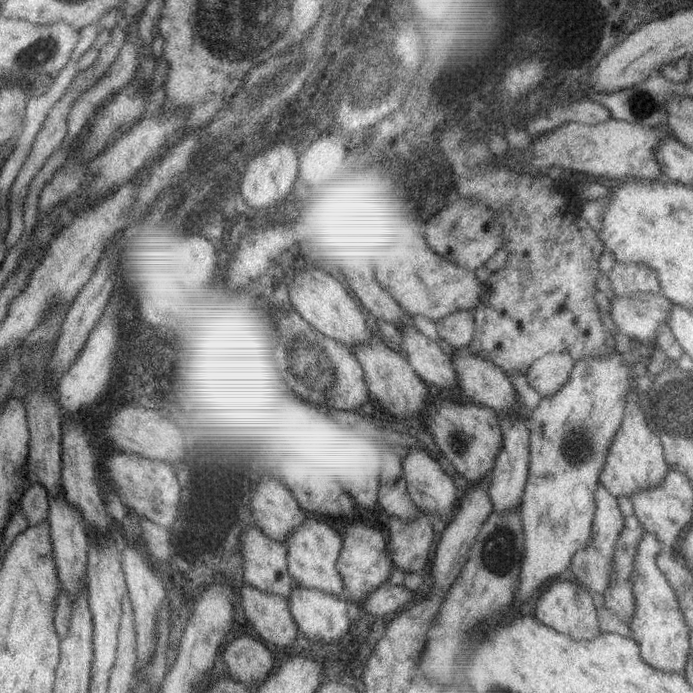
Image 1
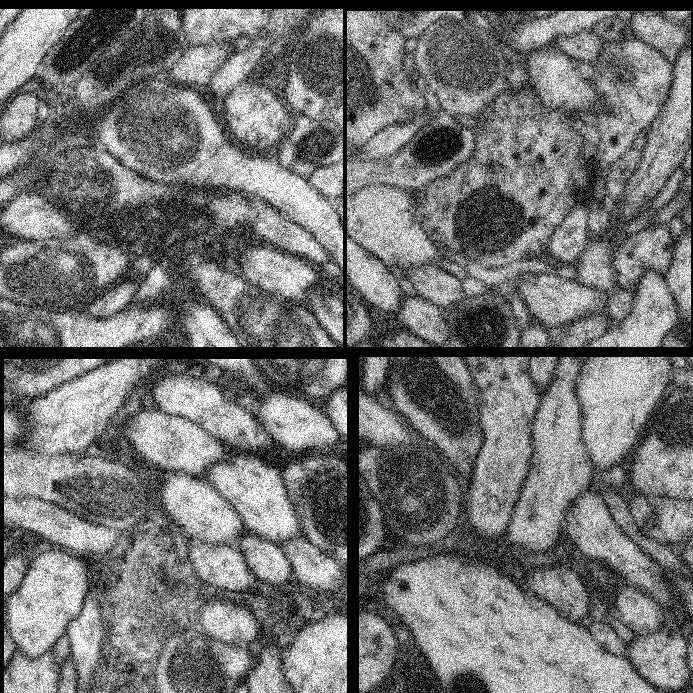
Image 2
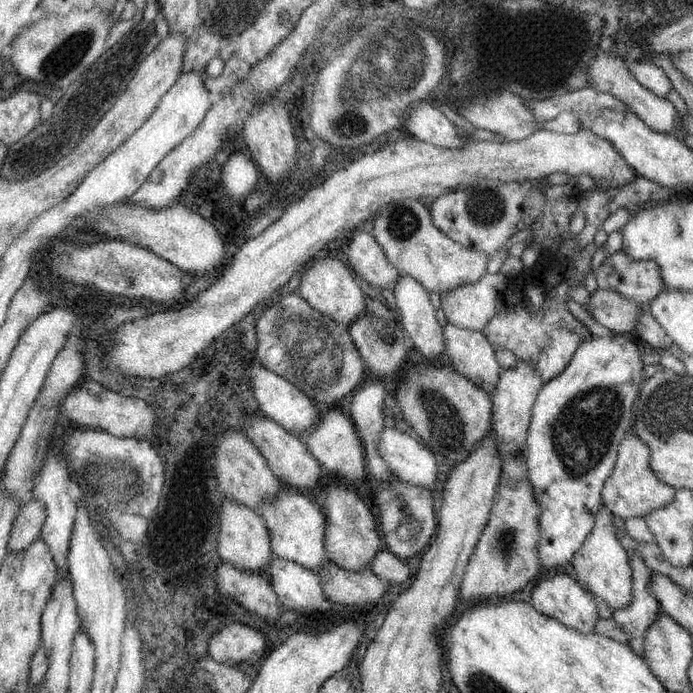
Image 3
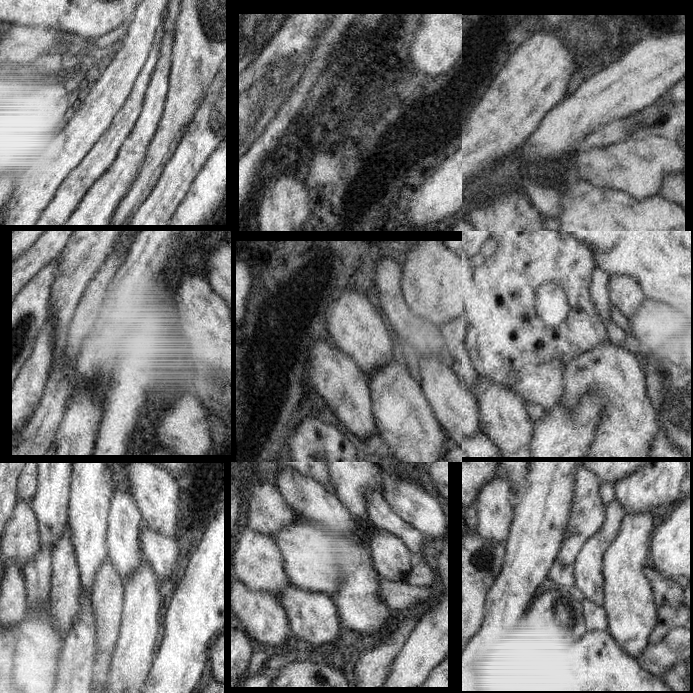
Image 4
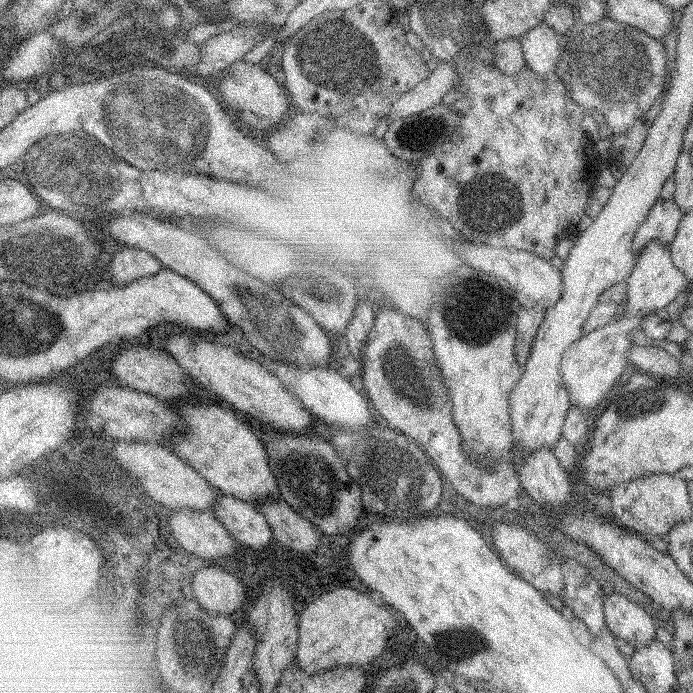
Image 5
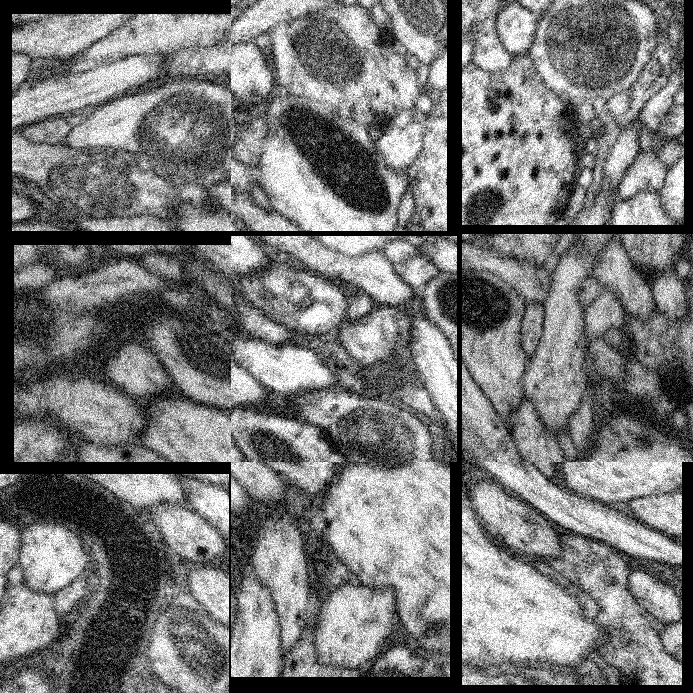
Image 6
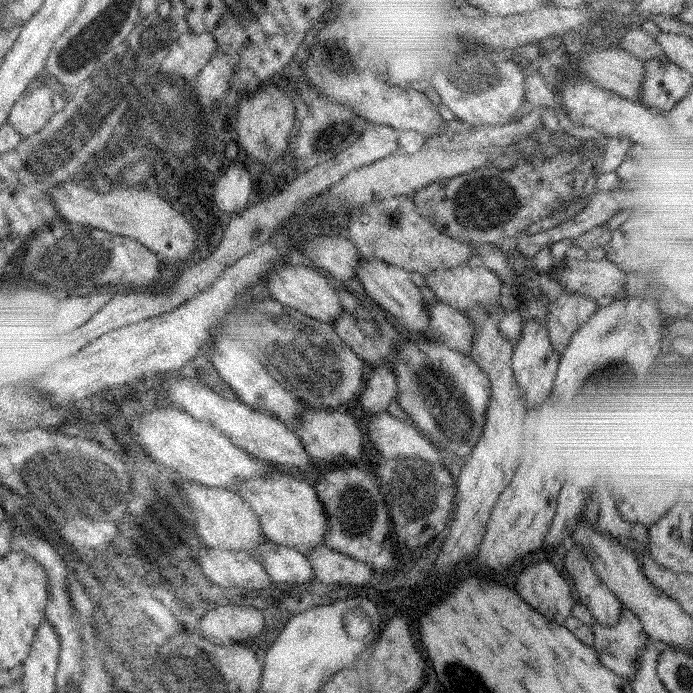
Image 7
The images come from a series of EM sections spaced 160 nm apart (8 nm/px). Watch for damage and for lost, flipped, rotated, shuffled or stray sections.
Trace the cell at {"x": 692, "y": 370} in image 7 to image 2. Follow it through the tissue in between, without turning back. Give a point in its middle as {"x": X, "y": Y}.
{"x": 692, "y": 450}

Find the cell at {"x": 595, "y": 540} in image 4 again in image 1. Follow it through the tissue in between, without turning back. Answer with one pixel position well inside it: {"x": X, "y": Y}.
{"x": 620, "y": 597}

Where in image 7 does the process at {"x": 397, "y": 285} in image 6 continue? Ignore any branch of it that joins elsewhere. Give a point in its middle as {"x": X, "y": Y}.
{"x": 447, "y": 326}

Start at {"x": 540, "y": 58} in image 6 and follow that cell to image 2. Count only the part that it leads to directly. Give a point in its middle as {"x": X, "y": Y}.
{"x": 633, "y": 78}

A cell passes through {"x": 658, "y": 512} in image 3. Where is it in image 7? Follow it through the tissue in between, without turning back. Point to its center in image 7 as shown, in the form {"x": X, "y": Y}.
{"x": 671, "y": 540}

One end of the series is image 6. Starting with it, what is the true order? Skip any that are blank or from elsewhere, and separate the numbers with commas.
6, 5, 2, 7, 3, 1, 4

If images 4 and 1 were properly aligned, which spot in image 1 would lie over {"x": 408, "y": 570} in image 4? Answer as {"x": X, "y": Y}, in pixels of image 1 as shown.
{"x": 420, "y": 576}

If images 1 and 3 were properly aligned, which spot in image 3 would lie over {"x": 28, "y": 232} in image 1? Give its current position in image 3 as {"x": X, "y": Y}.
{"x": 27, "y": 227}

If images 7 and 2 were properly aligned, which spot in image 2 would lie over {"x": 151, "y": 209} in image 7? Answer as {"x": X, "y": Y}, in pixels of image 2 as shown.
{"x": 141, "y": 218}

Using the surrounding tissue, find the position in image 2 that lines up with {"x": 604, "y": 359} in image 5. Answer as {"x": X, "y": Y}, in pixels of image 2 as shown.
{"x": 626, "y": 374}

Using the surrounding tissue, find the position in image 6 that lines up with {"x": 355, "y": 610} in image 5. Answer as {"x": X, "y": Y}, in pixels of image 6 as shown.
{"x": 350, "y": 619}

